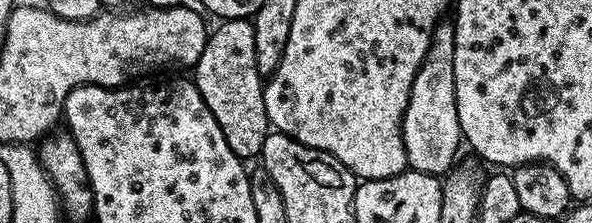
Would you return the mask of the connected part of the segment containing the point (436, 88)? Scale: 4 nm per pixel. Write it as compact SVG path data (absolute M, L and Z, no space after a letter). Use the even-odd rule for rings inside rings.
M442 22L433 32L425 60L415 74L401 127L408 167L412 171L438 178L444 177L454 167L457 147L463 144L459 110L455 102L454 58L455 30L452 23Z

